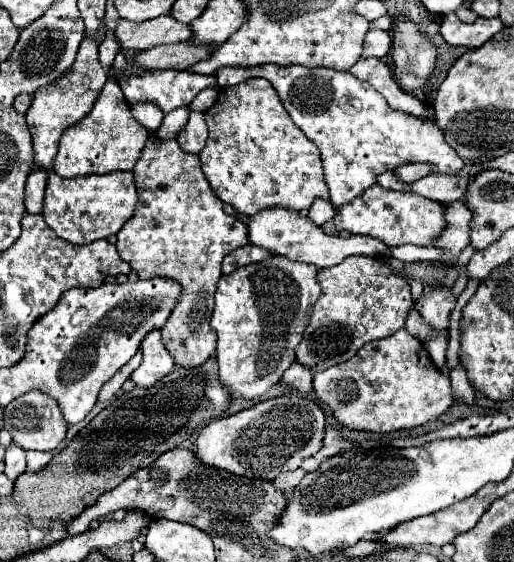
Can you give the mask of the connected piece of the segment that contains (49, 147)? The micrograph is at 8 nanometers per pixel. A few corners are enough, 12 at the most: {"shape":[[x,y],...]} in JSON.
{"shape":[[85,39],[55,83],[33,93],[33,165],[49,171],[61,133],[91,111],[107,81]]}

